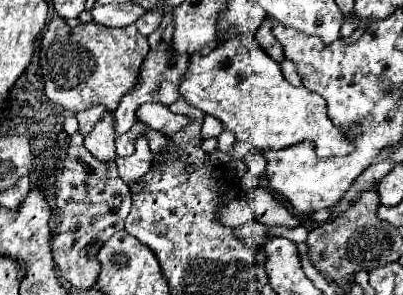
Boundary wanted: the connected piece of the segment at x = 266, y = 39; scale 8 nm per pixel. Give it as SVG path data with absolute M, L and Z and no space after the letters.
M264 20L262 22L262 26L256 32L256 40L260 42L260 46L266 50L266 54L272 60L276 60L276 62L282 62L284 60L284 50L282 50L280 42L272 34L272 20Z

